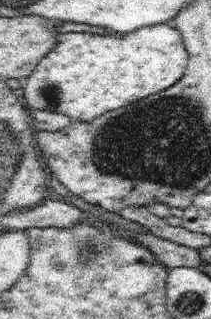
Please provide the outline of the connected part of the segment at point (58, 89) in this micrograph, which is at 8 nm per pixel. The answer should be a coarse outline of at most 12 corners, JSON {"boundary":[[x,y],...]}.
{"boundary":[[174,26],[62,33],[24,102],[92,121],[186,71]]}

